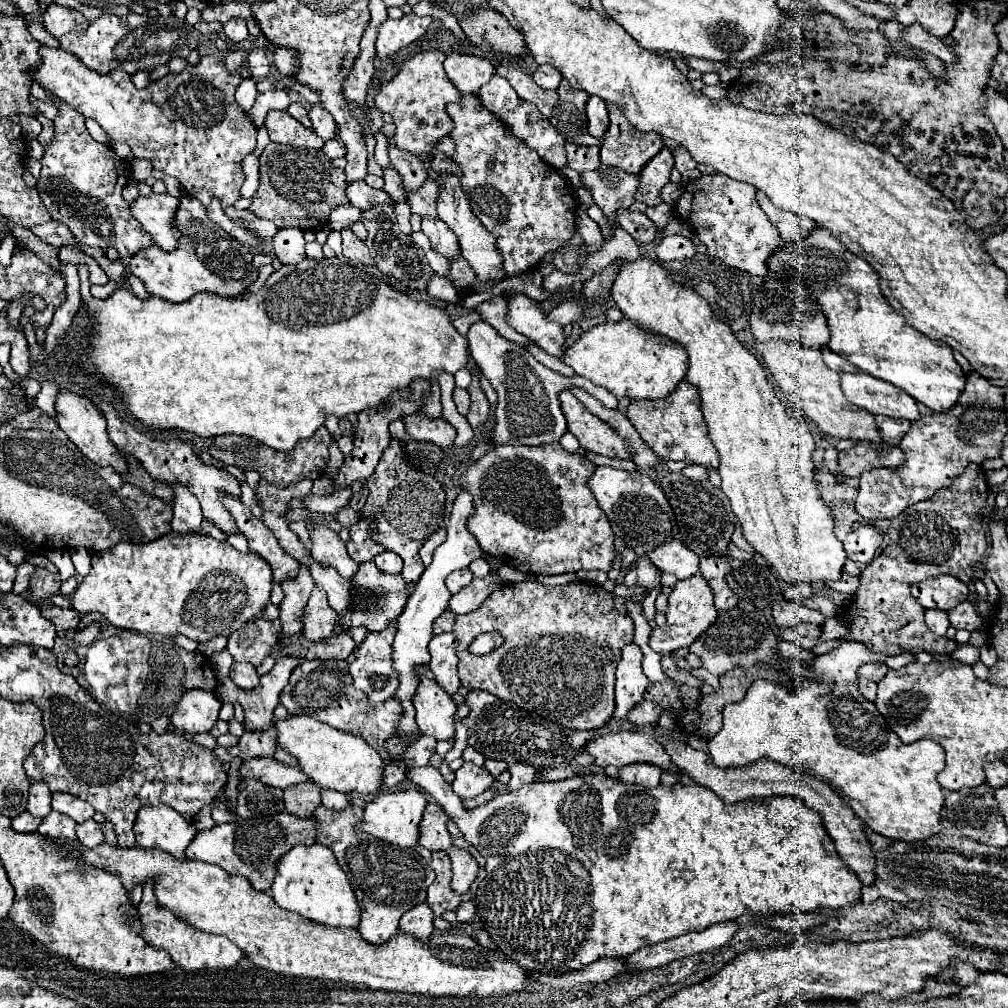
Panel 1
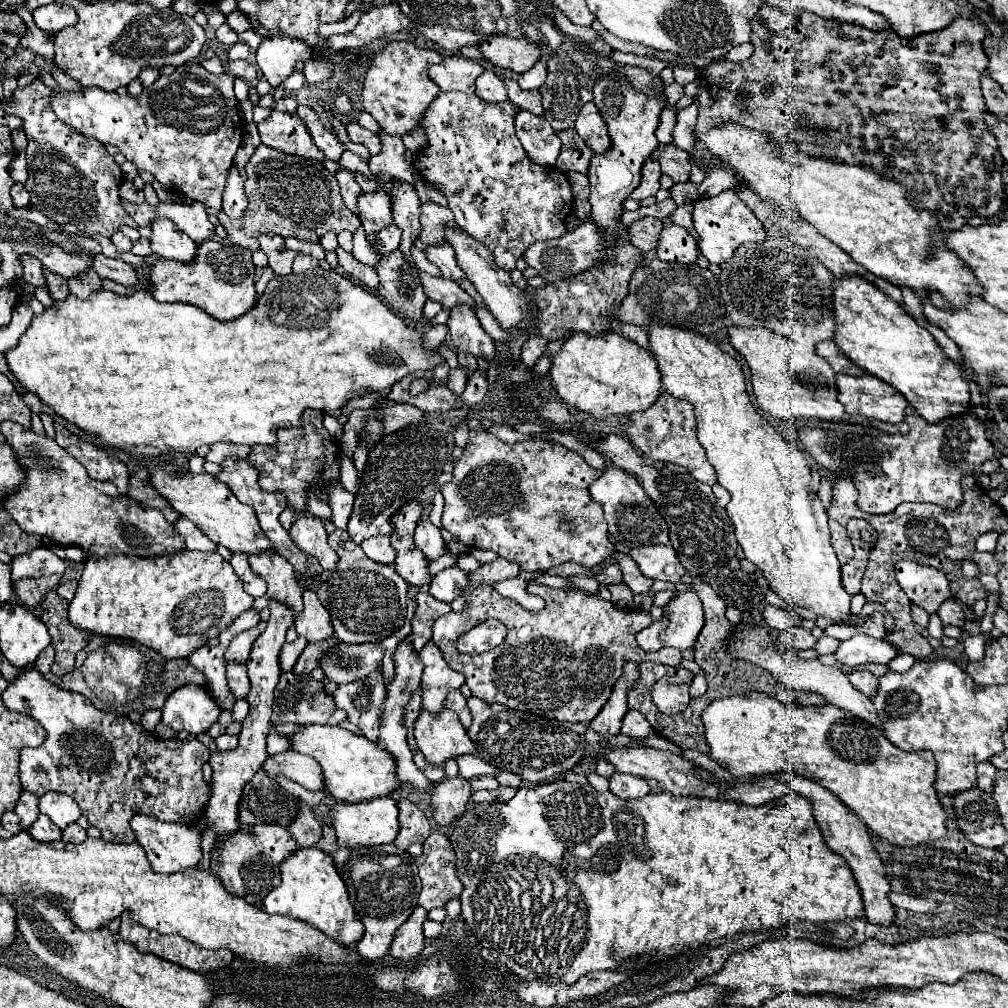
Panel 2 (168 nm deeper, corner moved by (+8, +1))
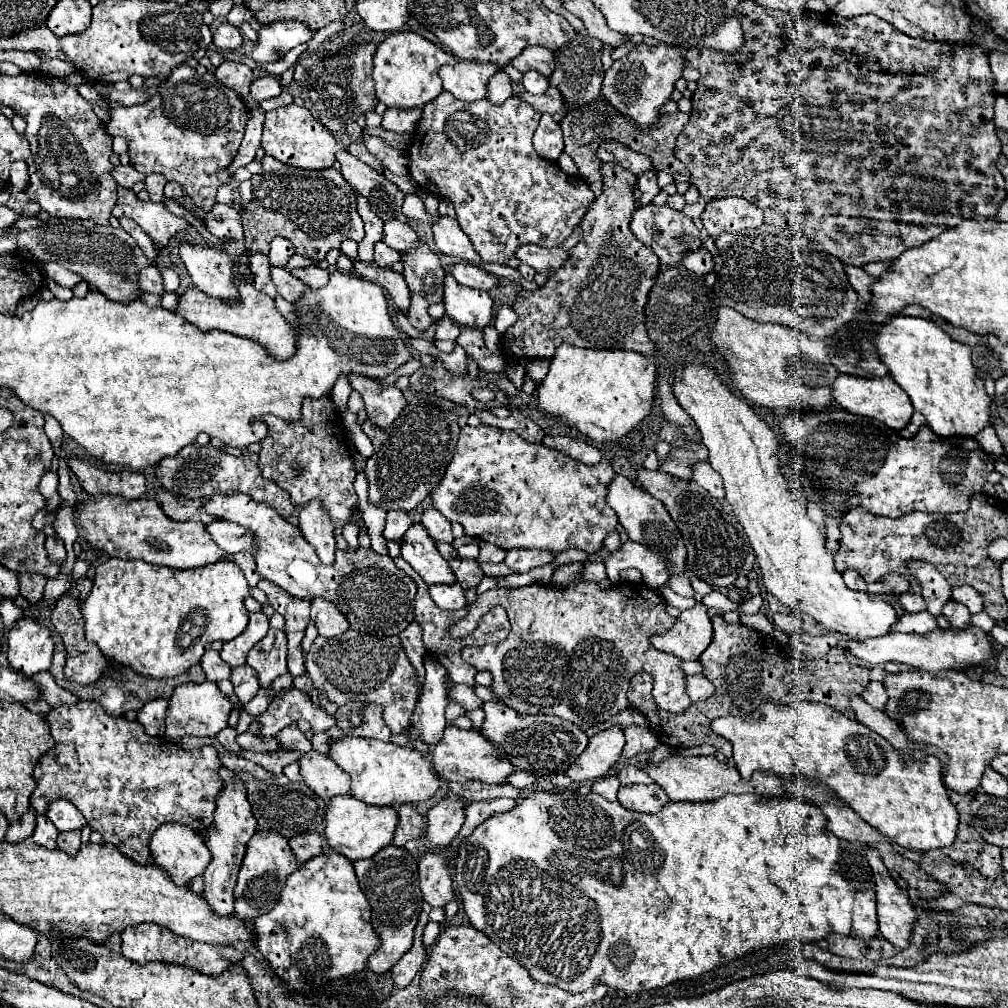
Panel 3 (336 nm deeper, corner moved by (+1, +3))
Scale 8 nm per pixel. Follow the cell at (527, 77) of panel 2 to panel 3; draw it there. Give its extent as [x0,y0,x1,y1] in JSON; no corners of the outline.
[521,72,549,94]

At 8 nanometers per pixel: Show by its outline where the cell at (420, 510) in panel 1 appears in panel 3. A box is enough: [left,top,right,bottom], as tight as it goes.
[401,524,455,584]

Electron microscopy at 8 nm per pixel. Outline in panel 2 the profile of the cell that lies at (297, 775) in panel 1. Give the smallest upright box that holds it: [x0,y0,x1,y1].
[262,750,324,790]

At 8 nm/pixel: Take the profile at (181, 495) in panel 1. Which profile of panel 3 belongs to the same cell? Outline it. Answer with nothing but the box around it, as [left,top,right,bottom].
[207,520,253,554]

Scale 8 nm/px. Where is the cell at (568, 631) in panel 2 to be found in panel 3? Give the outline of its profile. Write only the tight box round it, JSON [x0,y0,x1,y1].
[449,582,691,730]

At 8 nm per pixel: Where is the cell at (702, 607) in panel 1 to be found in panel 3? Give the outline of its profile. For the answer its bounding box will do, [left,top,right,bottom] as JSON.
[651,602,713,660]

